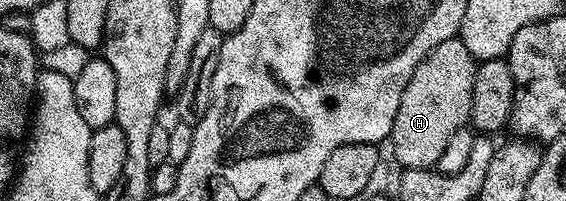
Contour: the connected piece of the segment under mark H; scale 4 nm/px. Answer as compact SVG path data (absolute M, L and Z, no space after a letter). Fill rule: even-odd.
M458 37L441 41L441 45L417 65L413 77L409 77L409 85L405 85L405 93L401 93L401 105L397 105L397 117L393 117L389 136L391 155L400 163L400 168L412 171L434 168L449 137L453 137L457 129L468 126L476 66L477 61Z

